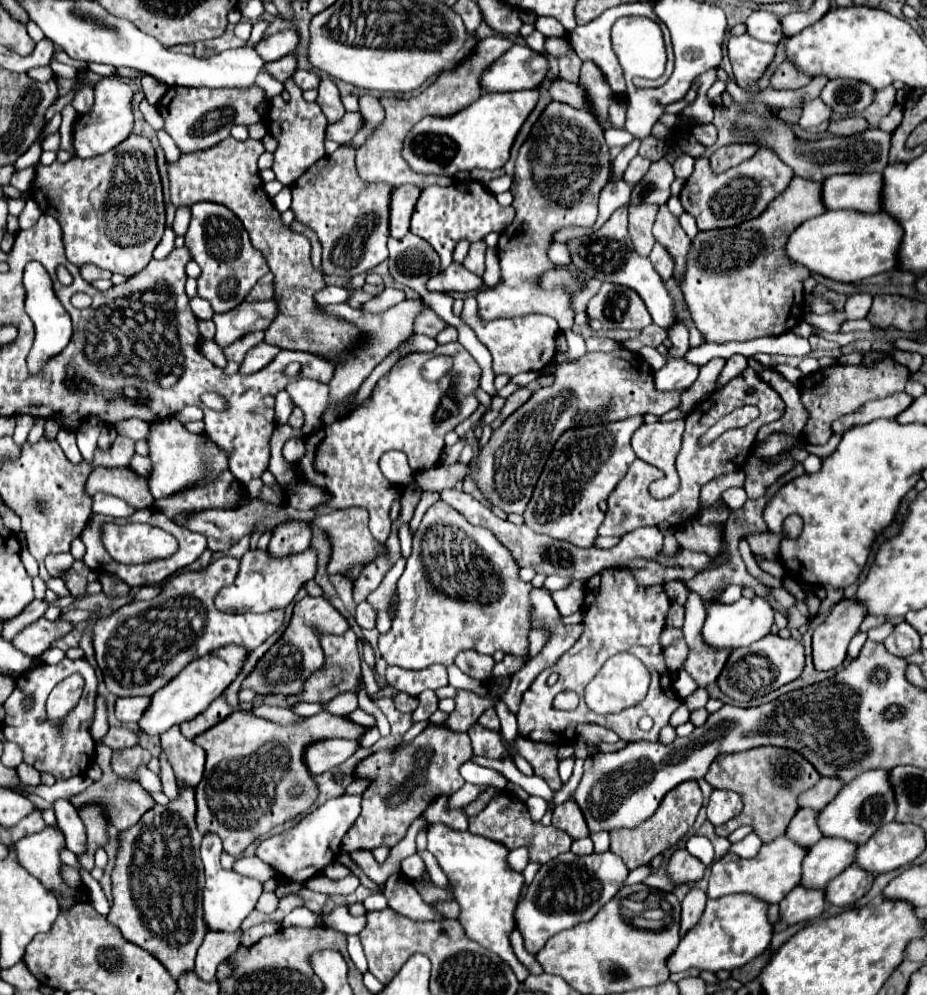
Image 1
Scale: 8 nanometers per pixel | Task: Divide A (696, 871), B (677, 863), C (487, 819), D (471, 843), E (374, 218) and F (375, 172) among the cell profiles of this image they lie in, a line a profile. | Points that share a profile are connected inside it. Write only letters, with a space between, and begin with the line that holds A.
A B
C
D
E
F

